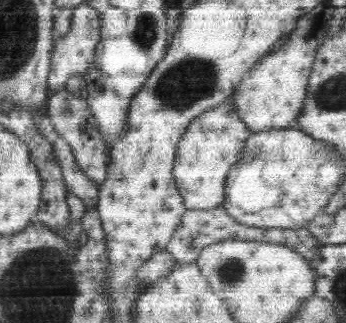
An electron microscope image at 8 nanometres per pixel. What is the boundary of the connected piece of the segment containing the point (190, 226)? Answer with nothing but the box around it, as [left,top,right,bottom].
[166,205,256,264]

